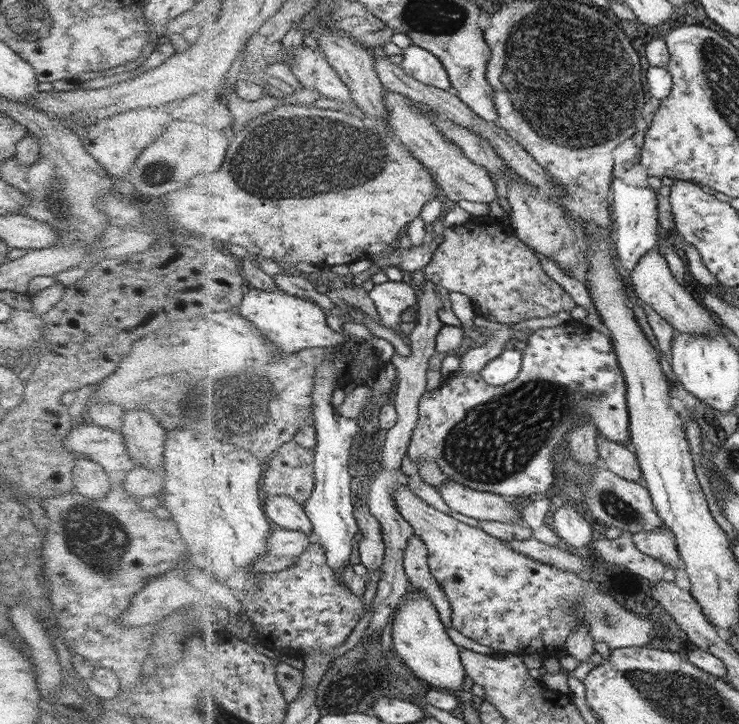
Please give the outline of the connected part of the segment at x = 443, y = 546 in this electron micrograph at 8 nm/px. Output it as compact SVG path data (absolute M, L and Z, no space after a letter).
M410 484L398 488L394 497L400 513L414 526L415 535L422 538L429 549L429 563L433 575L442 584L452 602L453 627L474 642L518 656L531 653L551 657L560 647L566 646L568 638L580 625L588 625L594 642L606 642L612 651L642 647L649 642L652 644L651 641L658 632L656 622L626 610L623 604L617 602L587 575L538 562L530 555L512 550L508 544L486 534L479 527L470 527L464 522L458 522L452 515L437 510L416 492L412 492Z

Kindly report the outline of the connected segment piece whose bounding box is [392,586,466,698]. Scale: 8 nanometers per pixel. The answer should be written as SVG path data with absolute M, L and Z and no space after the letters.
M412 586L408 600L395 614L392 638L397 654L421 679L440 689L449 689L461 698L462 692L466 690L466 668L463 666L462 655L459 646L450 638L447 626L428 592Z

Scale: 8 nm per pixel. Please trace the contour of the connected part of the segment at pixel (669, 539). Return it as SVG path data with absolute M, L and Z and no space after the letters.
M667 527L654 530L654 532L634 533L631 538L640 552L661 560L674 570L684 566L675 536Z

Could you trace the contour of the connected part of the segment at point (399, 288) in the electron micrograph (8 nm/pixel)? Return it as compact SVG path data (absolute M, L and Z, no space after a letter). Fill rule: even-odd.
M386 281L374 285L371 297L375 300L381 314L381 318L374 321L391 328L397 334L402 334L398 326L404 321L403 314L412 308L416 309L416 306L419 306L417 304L420 304L416 292L418 292L416 287L408 284L408 281Z

